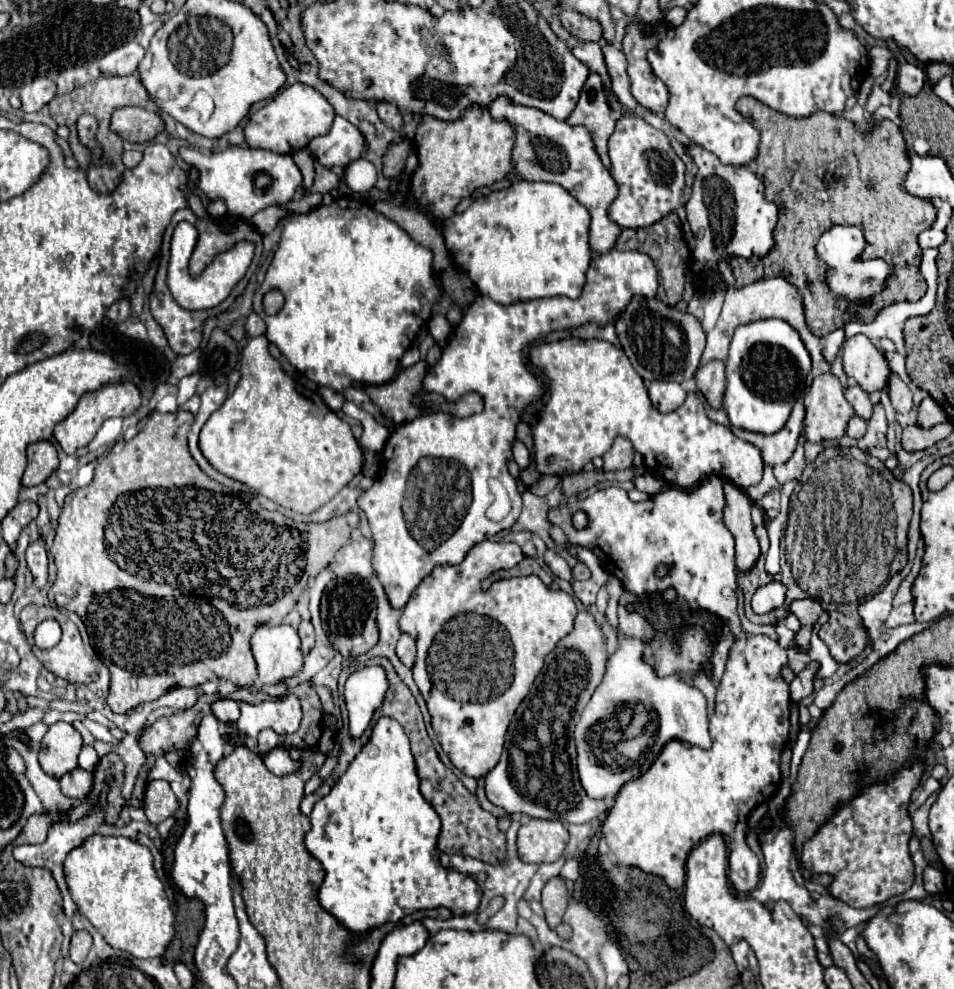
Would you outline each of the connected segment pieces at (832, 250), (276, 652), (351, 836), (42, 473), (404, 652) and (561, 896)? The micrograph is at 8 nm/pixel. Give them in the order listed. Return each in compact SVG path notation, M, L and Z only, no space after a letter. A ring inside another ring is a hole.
M834 226L832 230L822 234L822 238L816 246L818 256L832 268L832 272L828 272L828 276L826 276L830 290L838 296L858 300L860 304L868 304L874 294L882 292L884 282L890 276L890 268L886 266L884 260L858 262L858 256L864 250L864 244L866 242L864 242L864 234L860 228L856 228L856 226Z
M288 624L278 626L260 626L252 634L252 652L258 664L258 680L260 684L278 684L290 676L294 676L302 668L302 652L298 632Z
M382 716L372 728L366 746L350 762L348 770L336 780L330 794L314 804L310 814L312 830L306 834L308 852L322 862L326 878L320 886L318 900L326 912L336 916L348 930L364 934L384 922L398 922L406 914L422 908L444 906L452 914L470 914L478 908L482 892L478 884L460 872L440 866L436 840L440 834L440 818L432 804L420 796L420 778L416 776L414 756L402 726Z
M38 442L28 448L28 466L22 474L22 486L42 484L58 468L56 448L48 442Z
M402 634L402 636L400 636L400 642L398 642L398 646L396 646L396 652L398 652L398 658L400 658L408 668L412 668L414 660L416 660L416 642L412 640L412 636Z
M562 876L552 878L544 890L542 890L542 908L546 912L546 922L550 924L550 928L556 928L562 922L562 916L568 908L568 888L564 884Z

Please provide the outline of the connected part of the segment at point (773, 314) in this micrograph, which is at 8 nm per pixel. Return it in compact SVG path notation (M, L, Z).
M780 276L778 278L758 280L758 282L754 282L750 286L744 286L744 288L728 288L726 290L726 298L724 298L722 314L720 314L716 326L708 332L708 342L706 342L706 350L704 350L702 358L726 358L728 356L728 346L730 346L732 334L734 334L734 330L738 326L748 324L748 322L754 322L754 320L762 320L762 318L780 318L780 320L786 320L790 326L794 326L798 330L798 334L800 334L806 350L810 352L812 369L805 380L805 386L809 387L816 376L829 372L832 365L824 360L824 354L822 354L825 339L816 338L808 330L808 326L804 322L802 302L796 298L796 292L798 292L796 286L792 286L790 282L786 282Z

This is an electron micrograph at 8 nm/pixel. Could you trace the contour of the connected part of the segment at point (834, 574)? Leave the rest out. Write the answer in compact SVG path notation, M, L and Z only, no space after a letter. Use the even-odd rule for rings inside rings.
M832 456L832 460L824 460L824 464L820 464L820 468L816 468L816 472L812 472L812 476L796 488L796 492L790 498L790 518L786 528L786 560L792 574L790 570L782 570L772 578L766 574L764 554L768 552L768 534L764 526L756 528L762 556L758 558L752 572L738 572L738 586L744 592L744 610L748 620L754 624L774 624L782 616L786 616L788 604L794 598L800 598L800 588L808 592L812 600L820 602L822 608L824 604L828 604L828 600L832 600L834 604L826 606L826 610L830 612L830 620L822 626L820 638L828 644L832 656L838 662L852 660L866 644L866 630L862 626L862 620L860 616L856 616L856 612L850 612L850 604L844 604L844 600L852 600L852 604L860 606L864 600L868 600L884 588L884 584L890 578L890 562L896 554L896 546L900 550L907 546L908 524L912 518L910 486L894 478L894 474L888 468L880 466L880 460L868 456L868 464L862 464L850 456ZM868 464L878 464L884 478L890 482L894 508L892 498L888 496L888 484L884 480L876 480L876 474L872 468L868 468ZM770 580L780 580L788 588L788 594L784 606L758 616L752 612L750 600L752 594ZM796 584L800 588L792 592L790 586ZM840 644L844 644L844 648L840 648Z

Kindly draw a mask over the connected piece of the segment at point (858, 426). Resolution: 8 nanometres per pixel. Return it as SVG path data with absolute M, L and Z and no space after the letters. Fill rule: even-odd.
M852 416L850 422L848 422L848 428L846 428L846 434L850 438L858 440L858 438L864 436L864 432L866 432L866 420L862 420L860 416Z

